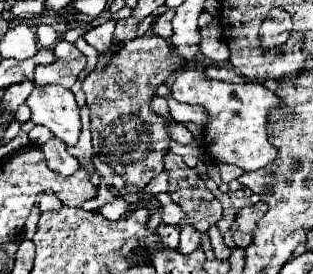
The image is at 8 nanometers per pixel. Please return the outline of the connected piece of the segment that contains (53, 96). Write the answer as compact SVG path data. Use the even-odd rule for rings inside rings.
M52 85L44 89L34 89L26 101L32 111L32 121L44 125L54 137L62 139L66 145L74 145L80 137L80 109L72 91Z

